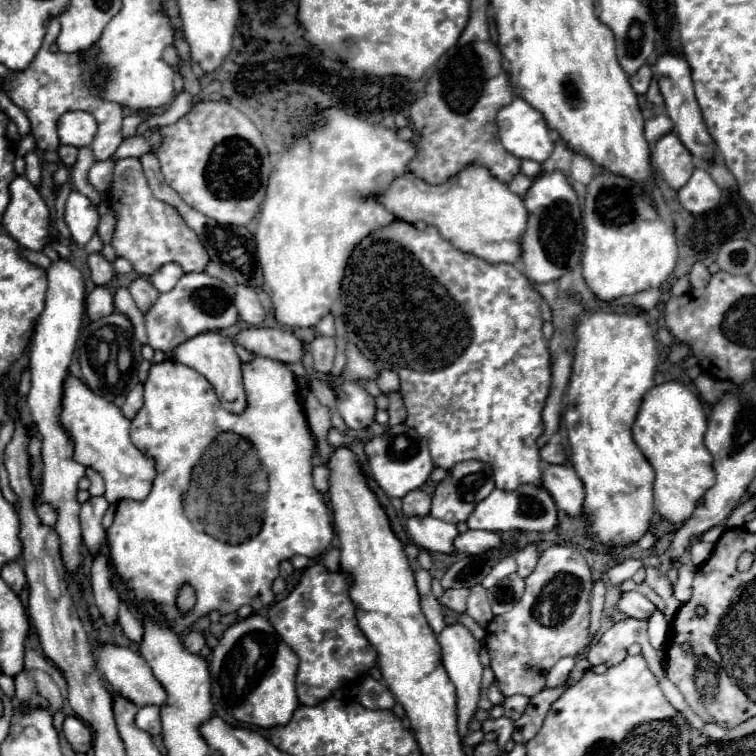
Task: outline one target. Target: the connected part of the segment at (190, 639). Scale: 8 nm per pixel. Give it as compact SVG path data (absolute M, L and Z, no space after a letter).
M190 631L184 639L184 647L190 651L190 653L200 653L200 649L204 647L204 637L202 633L196 633L196 631Z

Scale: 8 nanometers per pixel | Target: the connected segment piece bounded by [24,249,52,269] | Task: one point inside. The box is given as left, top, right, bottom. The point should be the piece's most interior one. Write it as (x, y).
(40, 259)

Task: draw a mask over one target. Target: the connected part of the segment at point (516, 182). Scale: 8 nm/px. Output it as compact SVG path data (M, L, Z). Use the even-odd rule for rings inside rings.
M518 173L518 175L508 183L510 191L516 193L516 195L524 195L524 191L528 191L530 185L532 185L532 179L526 177L526 175L522 175L522 173Z

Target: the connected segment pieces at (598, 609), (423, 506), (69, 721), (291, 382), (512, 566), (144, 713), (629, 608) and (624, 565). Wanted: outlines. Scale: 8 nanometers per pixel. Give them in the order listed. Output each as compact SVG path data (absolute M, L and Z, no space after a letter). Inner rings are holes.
M602 579L594 581L592 587L592 619L590 619L590 631L598 633L600 629L600 615L602 615L602 607L604 607L604 595L606 595L606 583Z
M422 489L410 491L404 499L402 499L402 511L404 515L428 515L430 513L430 495Z
M68 715L64 719L64 725L62 725L62 731L64 731L64 737L66 741L72 745L72 749L76 753L86 753L92 745L92 733L90 729L86 727L86 723L74 715Z
M254 357L252 363L244 363L242 373L248 395L248 407L244 413L234 415L220 405L218 397L214 395L214 387L198 371L188 369L186 365L170 359L156 363L152 365L148 381L144 383L144 405L132 419L130 439L146 457L156 461L156 479L146 499L118 501L114 523L106 531L106 543L112 565L128 589L130 603L138 607L142 601L152 601L156 613L160 613L166 619L166 627L172 629L176 635L182 635L190 625L194 625L200 617L204 617L210 611L228 615L238 611L242 605L250 605L254 611L270 607L276 599L276 595L272 595L272 583L278 577L278 565L286 559L292 559L294 555L306 555L308 559L318 559L328 549L334 537L330 509L324 497L312 485L310 459L312 453L316 451L316 445L310 437L310 429L298 401L296 393L298 387L294 373L284 363L266 357ZM224 431L232 431L238 435L238 479L232 479L232 497L230 497L232 511L226 513L228 515L226 537L220 537L220 541L224 543L218 543L218 539L206 535L202 529L196 529L192 521L188 521L182 507L182 493L190 487L192 467L196 465L204 449L216 439L216 435ZM184 583L190 583L198 595L196 607L188 615L178 613L174 605L176 595Z
M512 555L504 557L500 563L496 563L496 567L492 567L492 571L490 571L490 573L484 577L482 587L484 587L484 589L494 587L494 585L496 585L500 579L508 577L510 573L516 573L516 561L514 561L514 557L512 557Z
M146 705L146 707L140 707L138 709L138 715L136 715L136 725L150 733L150 735L160 735L162 733L162 723L160 723L160 709L154 707L154 705Z
M628 591L628 593L622 593L620 601L618 601L618 609L626 615L626 617L634 617L634 619L650 619L652 613L656 611L654 603L648 601L644 595L640 593L634 593L634 591Z
M628 558L620 564L615 564L608 571L608 581L616 587L622 585L622 581L631 579L636 571L643 566L642 561L635 558Z

